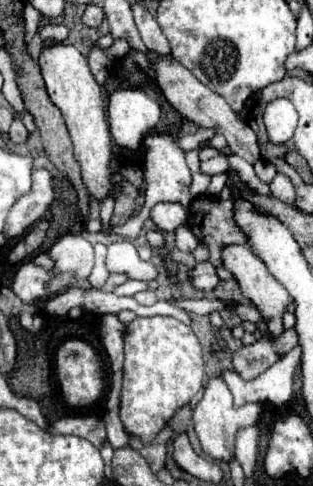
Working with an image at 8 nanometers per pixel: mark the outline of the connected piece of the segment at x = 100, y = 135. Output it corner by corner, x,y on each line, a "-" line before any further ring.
57,44
51,48
43,48
39,66
41,66
47,94
51,102
61,110
67,130
71,134
71,142
75,148
75,160
79,162
83,182
91,198
103,202
113,190
113,178
111,178
111,166
109,166
111,132
109,132
109,122
105,116
105,102
101,96
101,88
95,82
87,66
87,60
75,46

